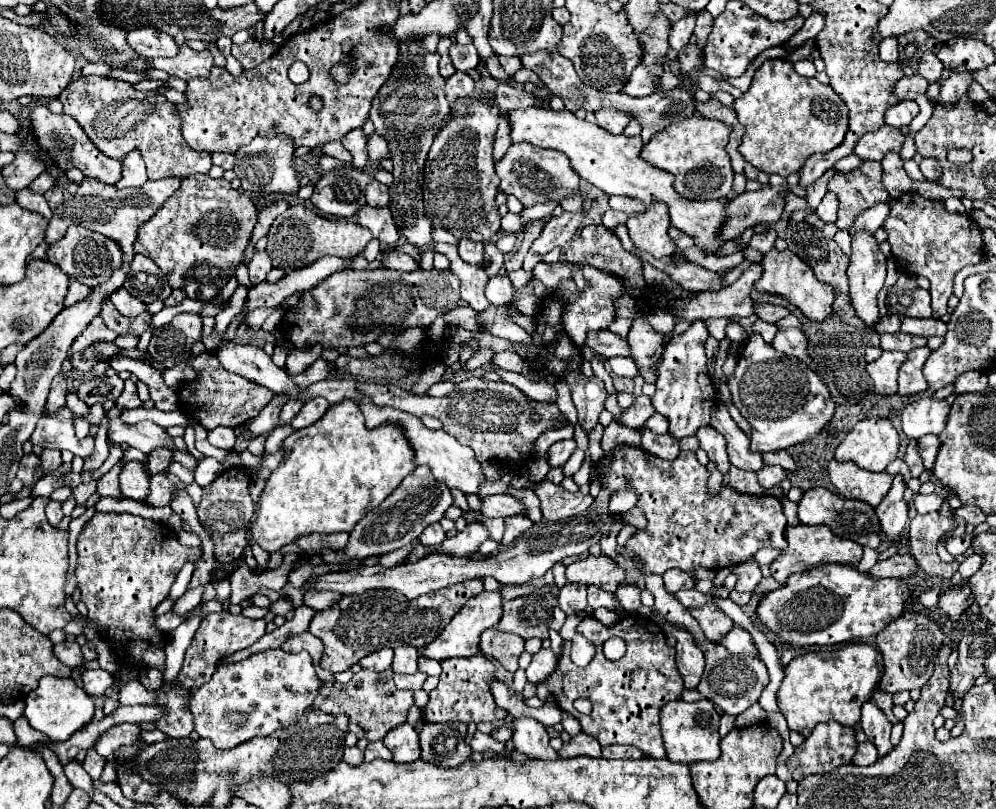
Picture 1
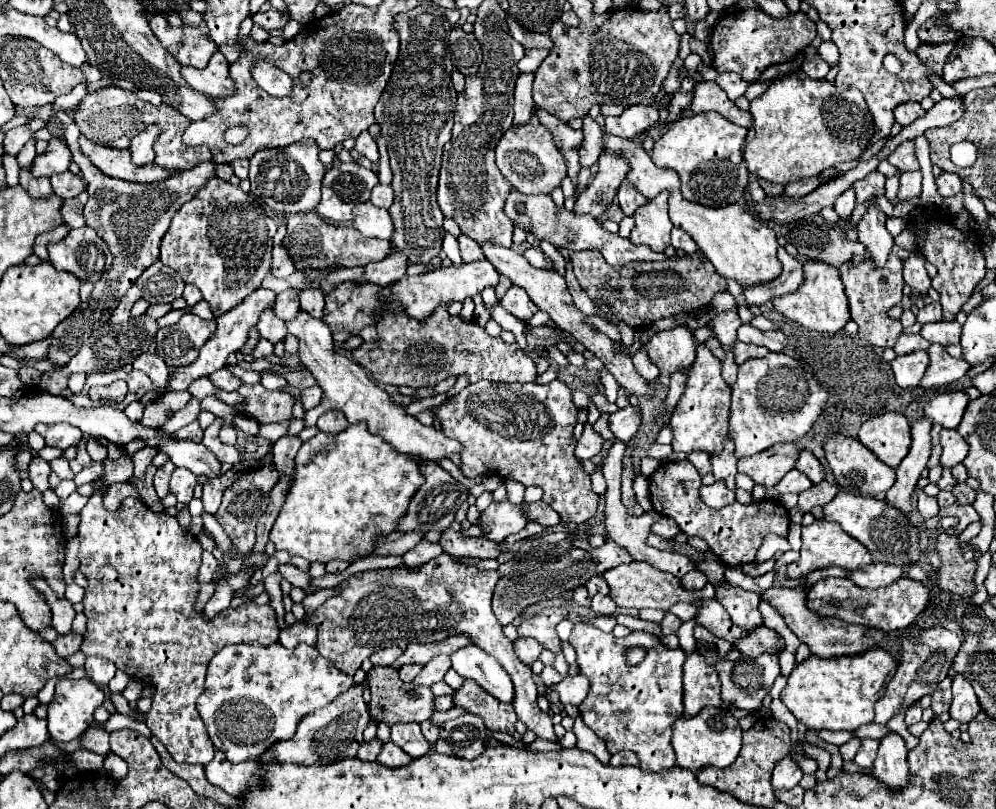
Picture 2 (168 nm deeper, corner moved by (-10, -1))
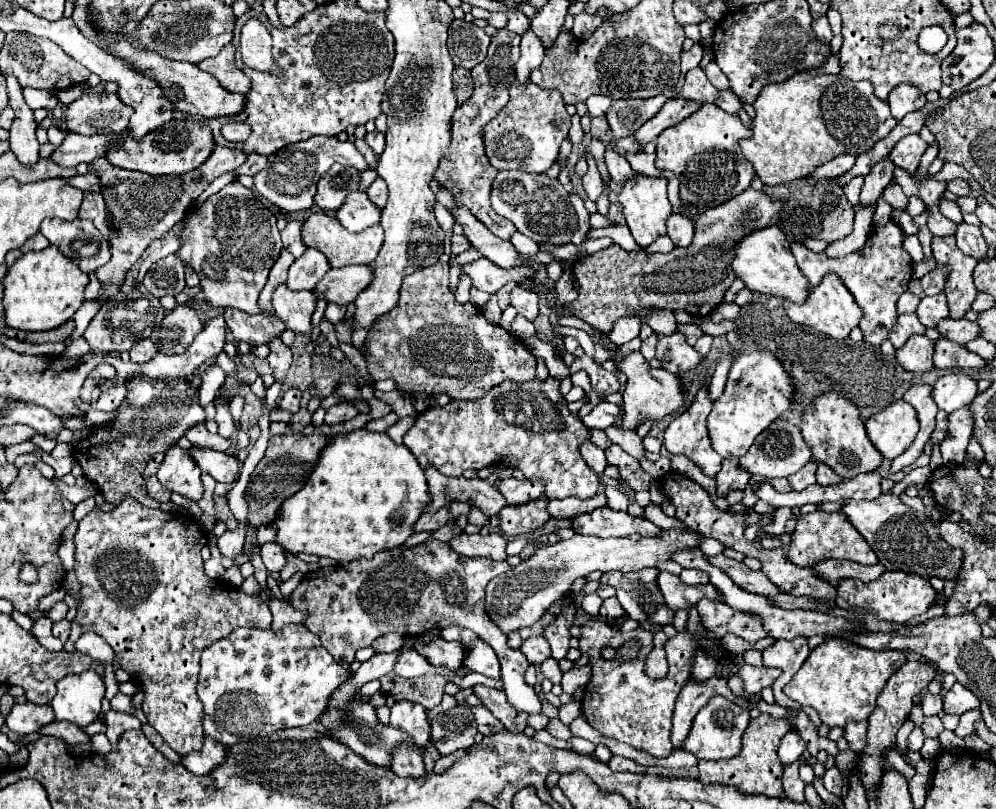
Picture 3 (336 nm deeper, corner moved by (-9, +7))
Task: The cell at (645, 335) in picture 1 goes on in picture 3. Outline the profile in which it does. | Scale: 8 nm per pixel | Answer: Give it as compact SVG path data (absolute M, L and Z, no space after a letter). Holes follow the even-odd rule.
M674 332L670 336L660 338L656 346L656 358L662 362L662 368L674 374L686 372L700 364L700 354L686 342L682 332Z

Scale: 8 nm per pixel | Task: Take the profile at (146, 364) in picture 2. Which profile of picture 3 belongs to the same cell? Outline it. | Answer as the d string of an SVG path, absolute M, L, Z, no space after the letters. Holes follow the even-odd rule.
M144 338L144 340L138 340L138 344L134 344L134 348L130 350L130 360L142 364L142 362L148 362L148 358L154 358L154 354L158 354L158 348L150 338Z

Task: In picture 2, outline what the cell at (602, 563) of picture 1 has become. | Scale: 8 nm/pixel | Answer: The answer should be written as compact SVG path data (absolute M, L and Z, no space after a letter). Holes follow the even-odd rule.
M633 562L629 566L617 566L615 570L607 570L607 574L603 574L603 578L607 580L607 584L611 588L613 602L621 608L637 608L637 610L655 608L655 610L667 612L677 602L709 600L715 596L715 590L711 584L707 584L703 590L685 590L679 578L675 578L667 572L661 572L647 562Z

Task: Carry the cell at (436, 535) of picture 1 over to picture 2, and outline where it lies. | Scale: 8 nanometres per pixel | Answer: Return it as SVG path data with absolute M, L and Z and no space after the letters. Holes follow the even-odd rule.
M447 528L439 540L441 548L455 556L455 558L479 558L479 560L487 560L487 558L497 558L501 554L501 546L485 536L481 538L467 538L461 532L453 532L451 528Z

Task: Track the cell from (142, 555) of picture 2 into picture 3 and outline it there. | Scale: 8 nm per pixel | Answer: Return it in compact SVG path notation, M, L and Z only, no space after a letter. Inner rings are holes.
M126 496L112 512L102 512L98 506L94 506L94 510L88 512L80 520L78 532L74 536L74 544L76 544L74 574L76 574L76 580L80 582L80 604L78 604L76 622L80 624L82 632L94 632L94 634L102 636L112 646L112 650L116 652L116 658L120 660L120 668L126 670L132 676L132 680L136 680L142 686L146 686L146 688L142 688L144 694L146 694L144 702L142 702L142 712L144 712L148 724L168 742L168 746L172 750L176 750L180 756L186 756L190 752L202 750L202 738L204 738L204 732L202 732L202 704L200 704L200 700L196 696L196 676L198 676L198 668L200 668L200 654L202 654L202 650L206 646L210 646L216 640L228 636L232 630L236 630L240 626L244 626L244 628L262 628L262 630L270 628L272 614L270 614L268 604L264 604L260 600L260 596L250 596L250 594L244 594L244 592L240 592L238 588L234 588L230 584L220 584L220 580L206 578L204 568L202 568L202 556L200 556L200 550L206 544L206 536L204 536L204 532L202 532L198 522L194 522L190 516L184 516L180 512L164 512L164 510L146 508L140 502L134 502L134 498L130 498L130 496Z

